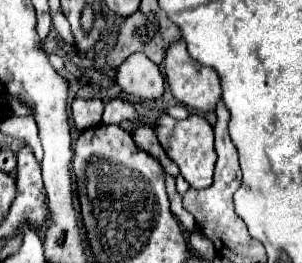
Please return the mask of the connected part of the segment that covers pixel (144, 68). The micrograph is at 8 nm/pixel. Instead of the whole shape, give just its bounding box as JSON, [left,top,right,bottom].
[118,53,166,101]

